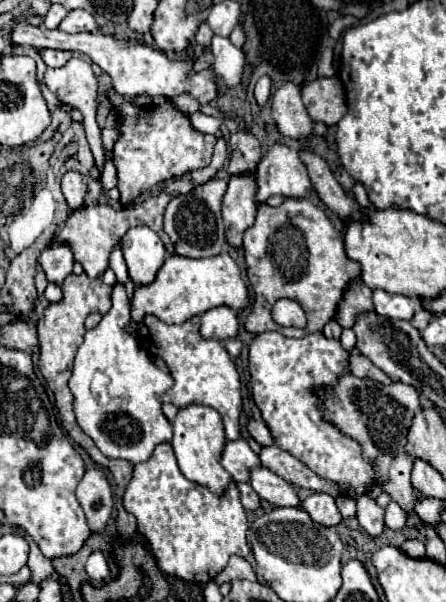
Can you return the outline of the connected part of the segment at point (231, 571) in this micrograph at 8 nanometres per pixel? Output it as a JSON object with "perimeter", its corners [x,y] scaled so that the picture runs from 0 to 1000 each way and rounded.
{"perimeter":[[[518,924],[518,927],[513,927],[513,937],[504,940],[504,947],[491,950],[491,953],[478,960],[478,967],[487,967],[487,970],[496,973],[500,967],[518,967],[518,963],[531,963],[531,960],[563,963],[563,967],[576,963],[563,937],[558,937],[549,927],[540,927],[540,924]]]}

